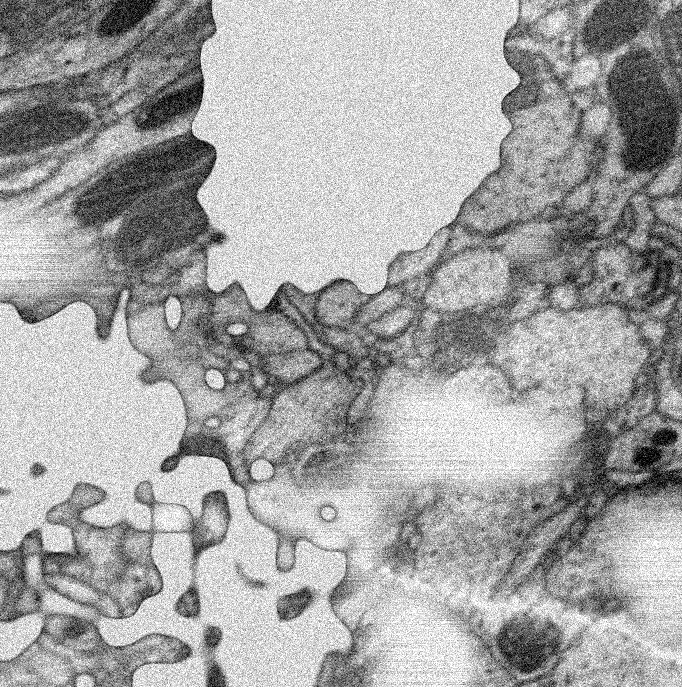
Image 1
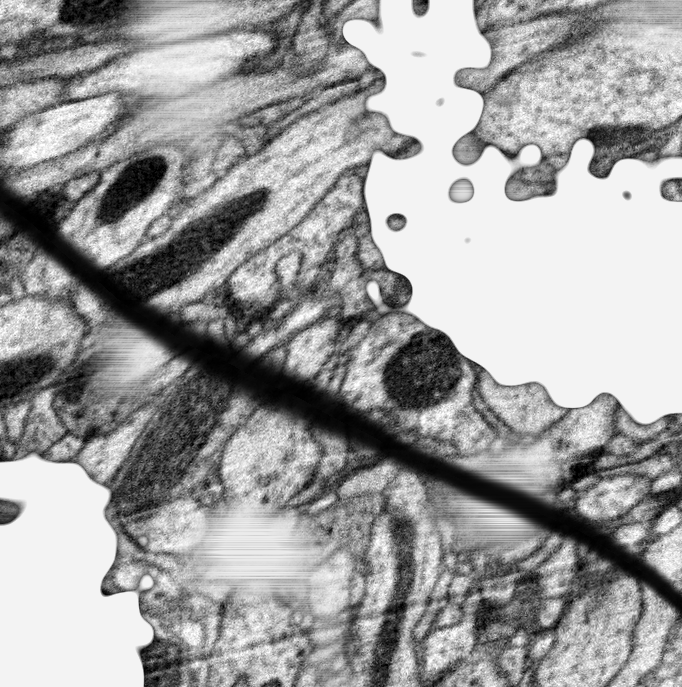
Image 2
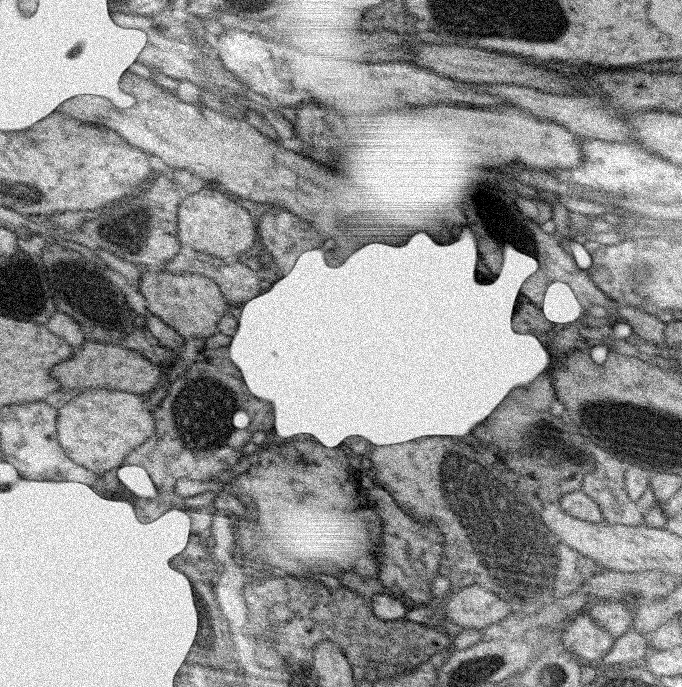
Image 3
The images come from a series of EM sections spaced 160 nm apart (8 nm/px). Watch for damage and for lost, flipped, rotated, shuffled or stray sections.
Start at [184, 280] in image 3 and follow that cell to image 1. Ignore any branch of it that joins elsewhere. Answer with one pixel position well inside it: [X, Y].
[479, 276]

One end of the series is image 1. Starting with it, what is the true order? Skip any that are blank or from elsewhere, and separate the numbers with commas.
1, 2, 3

